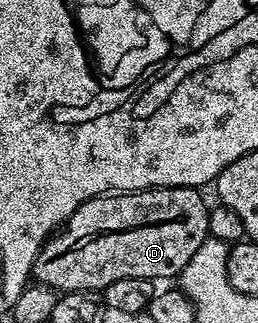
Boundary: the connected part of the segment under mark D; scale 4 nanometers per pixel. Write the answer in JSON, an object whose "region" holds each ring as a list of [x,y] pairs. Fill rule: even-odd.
{"region":[[[157,186],[155,190],[146,190],[146,196],[136,200],[138,204],[172,204],[174,218],[148,218],[148,232],[138,230],[134,234],[128,234],[128,242],[90,242],[86,248],[76,248],[80,242],[80,220],[72,220],[72,228],[68,228],[72,234],[66,234],[64,238],[56,240],[54,244],[48,244],[48,248],[42,248],[44,256],[36,256],[32,278],[35,283],[43,286],[51,286],[62,294],[71,294],[74,290],[87,292],[101,292],[108,284],[116,280],[124,280],[131,276],[137,278],[170,278],[181,274],[184,264],[192,260],[196,248],[204,244],[210,229],[208,228],[208,216],[210,215],[208,204],[202,198],[201,189],[192,186]],[[162,222],[164,228],[160,230],[156,224]],[[106,246],[124,248],[126,252],[106,252]]]}

